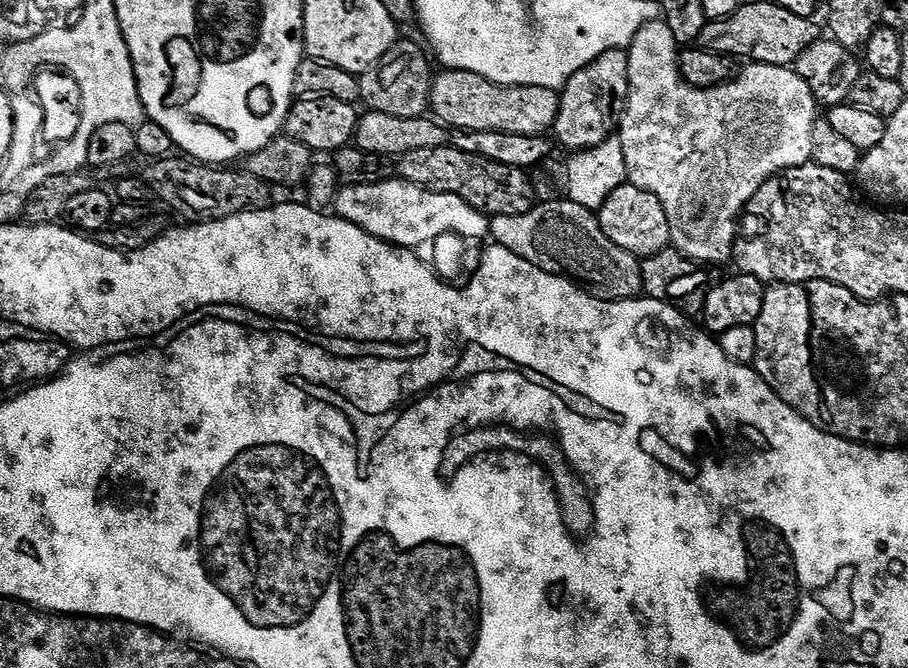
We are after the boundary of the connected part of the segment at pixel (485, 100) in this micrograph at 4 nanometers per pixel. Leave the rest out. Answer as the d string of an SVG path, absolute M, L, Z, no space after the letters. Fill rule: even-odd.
M444 70L441 73L432 81L430 108L433 113L436 111L435 119L449 129L543 136L556 127L560 110L560 92L557 89L495 84L466 70Z

